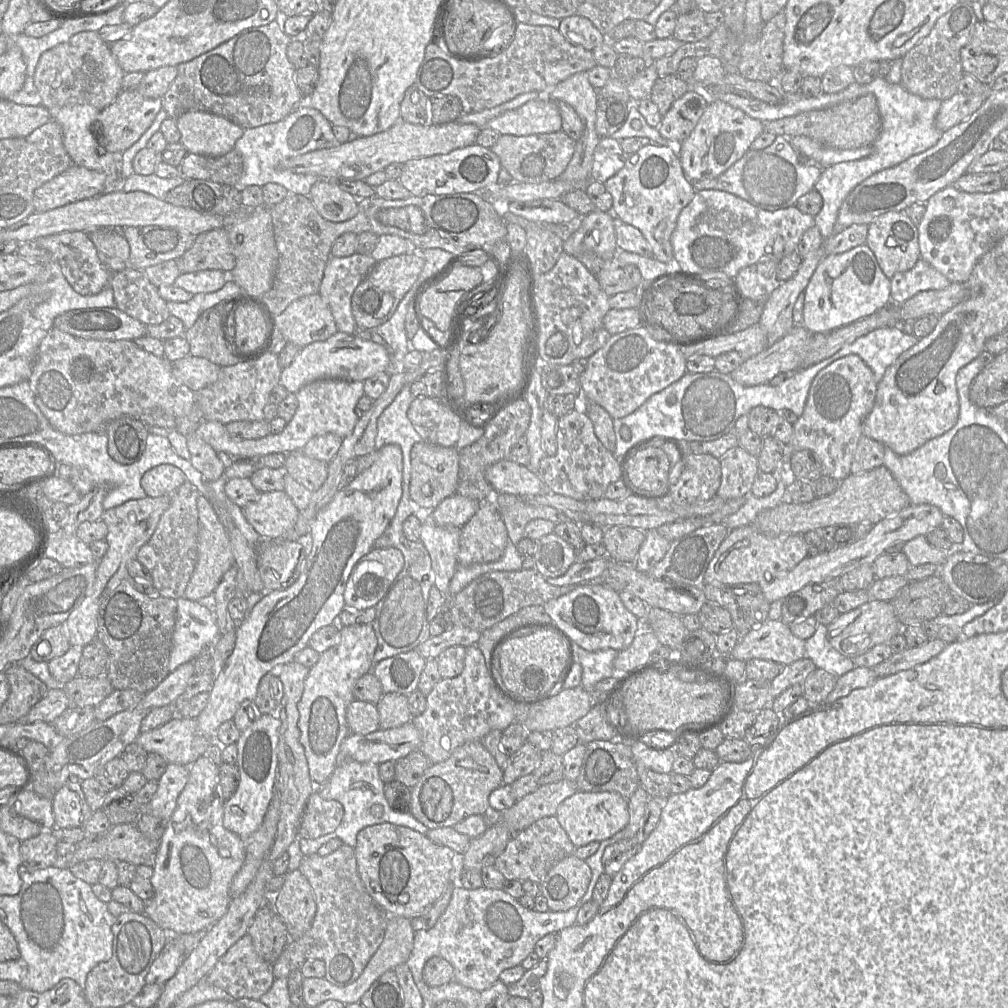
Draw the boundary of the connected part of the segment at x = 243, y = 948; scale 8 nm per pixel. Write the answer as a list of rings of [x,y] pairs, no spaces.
[[[248,934],[231,946],[205,977],[209,985],[222,989],[234,1000],[242,998],[259,1000],[271,988],[274,980],[273,964],[265,961],[257,953]]]

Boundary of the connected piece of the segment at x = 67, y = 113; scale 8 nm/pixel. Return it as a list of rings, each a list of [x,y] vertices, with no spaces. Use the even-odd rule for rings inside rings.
[[[87,104],[67,105],[61,108],[49,110],[51,119],[56,121],[63,131],[63,144],[65,150],[72,159],[74,165],[82,166],[90,170],[103,172],[106,175],[117,175],[121,173],[121,154],[109,153],[97,143],[97,134],[101,129],[97,122],[101,110]],[[96,121],[96,125],[94,124]]]

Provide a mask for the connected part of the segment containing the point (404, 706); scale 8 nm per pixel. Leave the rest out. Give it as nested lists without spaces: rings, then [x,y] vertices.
[[[399,693],[384,694],[376,706],[380,717],[379,730],[397,728],[413,719],[408,707],[408,696],[406,695]]]

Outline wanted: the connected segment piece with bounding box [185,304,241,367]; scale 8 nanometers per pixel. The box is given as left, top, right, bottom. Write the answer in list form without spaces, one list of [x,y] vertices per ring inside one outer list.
[[[224,304],[205,310],[191,328],[185,331],[192,356],[206,358],[220,366],[233,366],[241,360],[234,356],[226,346],[221,323]]]

